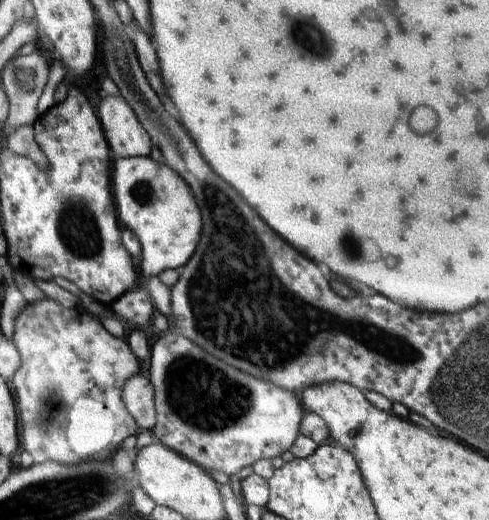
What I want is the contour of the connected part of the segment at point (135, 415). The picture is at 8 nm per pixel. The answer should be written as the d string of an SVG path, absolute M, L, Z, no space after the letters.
M142 371L131 375L123 383L120 395L139 430L153 430L156 425L154 392L147 373Z

